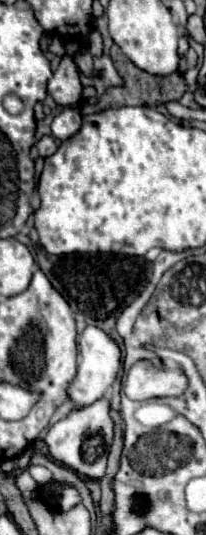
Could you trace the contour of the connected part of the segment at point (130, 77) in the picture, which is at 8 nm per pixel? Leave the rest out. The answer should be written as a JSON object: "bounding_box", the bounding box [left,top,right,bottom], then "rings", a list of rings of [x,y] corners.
{"bounding_box":[101,45,187,107],"rings":[[[113,45],[111,47],[111,59],[115,63],[115,69],[119,71],[121,79],[125,81],[123,87],[113,87],[113,89],[107,89],[107,93],[101,97],[101,105],[103,107],[117,107],[119,105],[159,105],[159,103],[169,103],[169,101],[179,101],[183,97],[183,93],[187,91],[187,83],[183,79],[181,73],[171,73],[167,77],[159,77],[159,75],[147,75],[145,71],[141,71],[137,65],[133,65],[125,53]]]}

